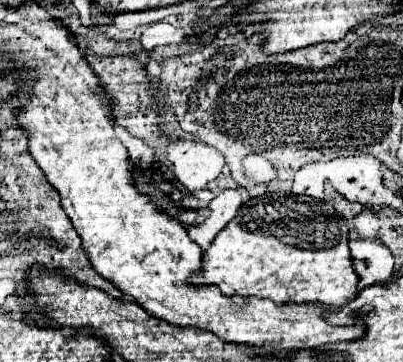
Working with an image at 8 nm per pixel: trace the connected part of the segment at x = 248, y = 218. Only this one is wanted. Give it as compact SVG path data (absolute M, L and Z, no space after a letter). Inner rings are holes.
M268 193L264 197L252 197L248 203L240 207L236 217L216 235L208 251L202 255L200 273L192 275L192 285L206 287L216 285L226 297L272 297L274 303L322 303L328 307L344 307L350 299L354 299L358 291L358 275L352 269L352 257L348 249L348 223L342 215L336 213L332 203L316 201L308 195L294 193ZM260 231L292 231L298 241L308 241L312 245L334 245L330 249L302 249L294 245L284 245L276 235L260 233Z

